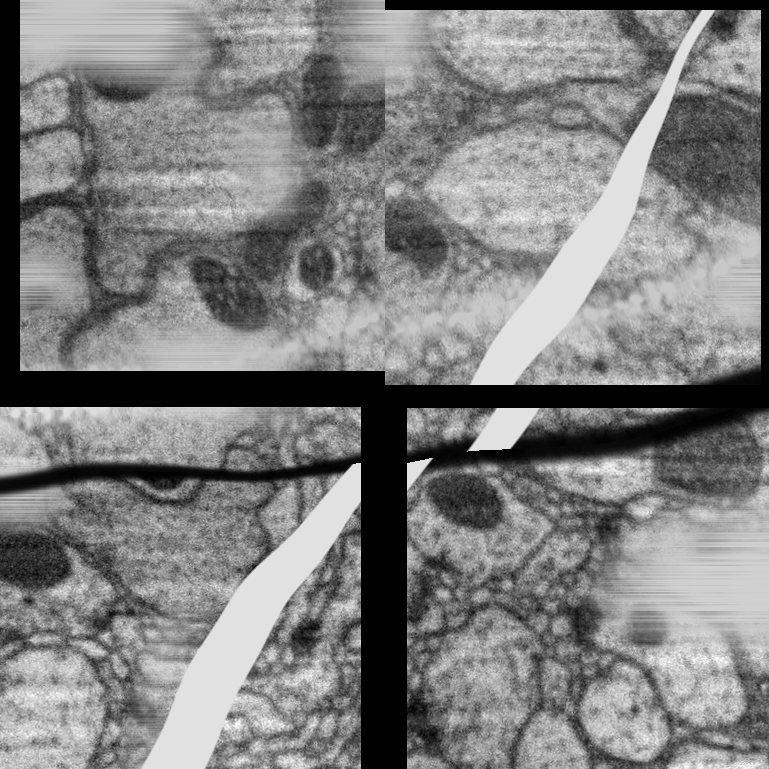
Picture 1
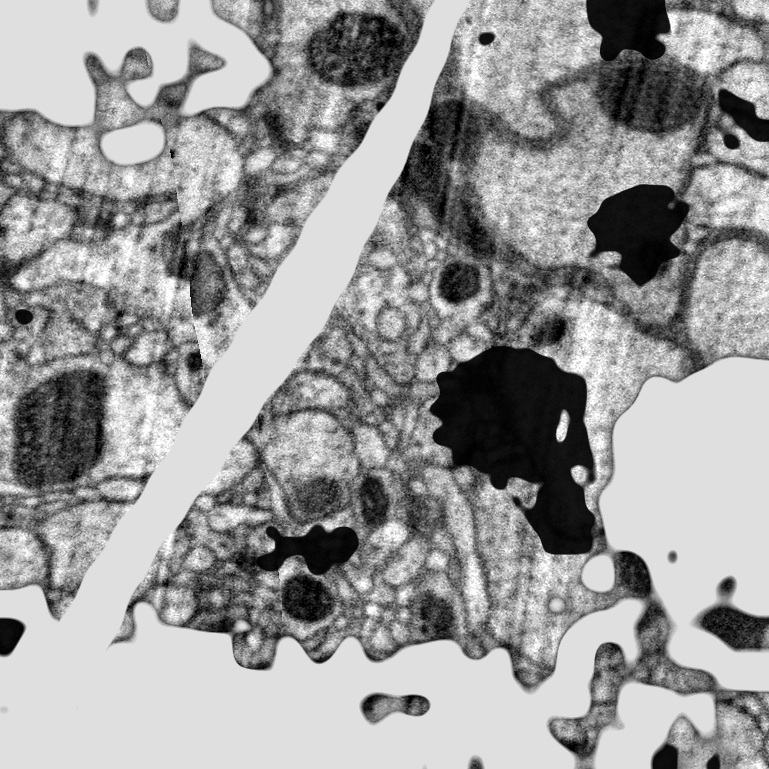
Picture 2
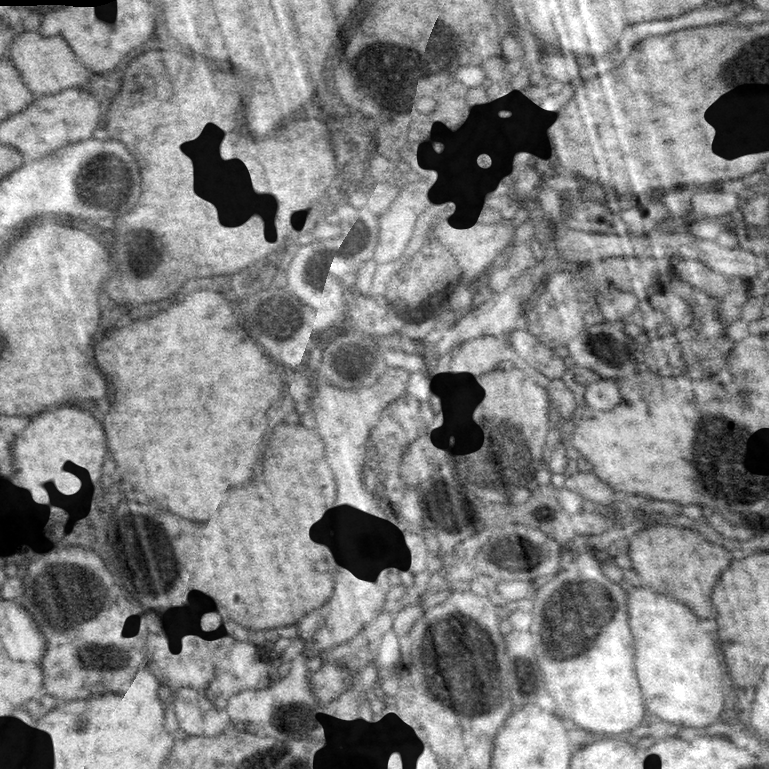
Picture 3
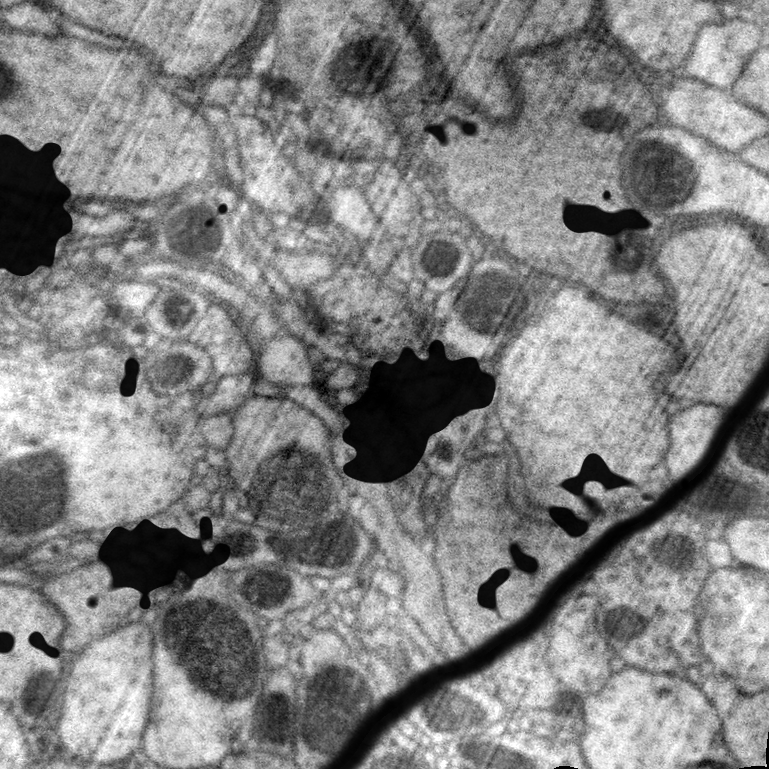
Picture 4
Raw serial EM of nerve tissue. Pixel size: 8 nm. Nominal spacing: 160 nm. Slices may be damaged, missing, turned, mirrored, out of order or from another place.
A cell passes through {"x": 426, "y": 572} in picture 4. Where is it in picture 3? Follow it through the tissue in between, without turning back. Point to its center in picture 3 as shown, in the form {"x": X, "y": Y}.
{"x": 424, "y": 455}

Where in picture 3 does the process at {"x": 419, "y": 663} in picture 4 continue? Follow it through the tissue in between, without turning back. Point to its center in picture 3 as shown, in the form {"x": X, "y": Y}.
{"x": 330, "y": 681}

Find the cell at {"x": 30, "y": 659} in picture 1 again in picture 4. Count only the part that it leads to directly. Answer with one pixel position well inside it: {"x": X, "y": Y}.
{"x": 643, "y": 735}

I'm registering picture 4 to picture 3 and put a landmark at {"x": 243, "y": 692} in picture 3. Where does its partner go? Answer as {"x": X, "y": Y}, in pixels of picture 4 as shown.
{"x": 513, "y": 687}

